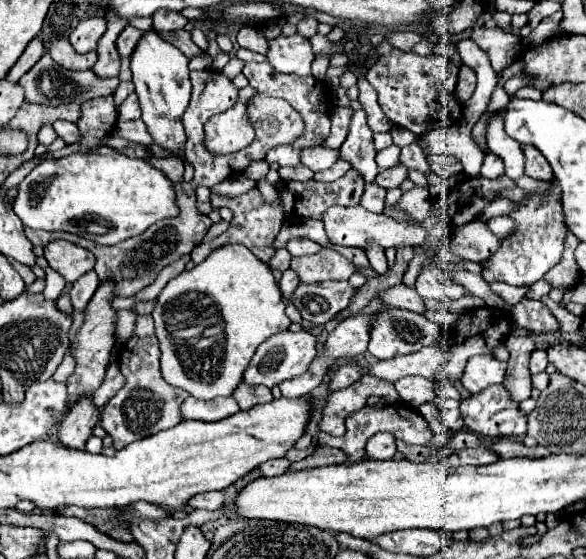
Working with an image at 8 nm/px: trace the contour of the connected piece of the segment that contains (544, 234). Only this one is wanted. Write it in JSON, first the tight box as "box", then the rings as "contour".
{"box":[483,188,567,286],"contour":[[[551,188],[547,190],[533,190],[523,198],[521,202],[513,204],[513,210],[509,216],[515,220],[517,228],[501,240],[499,250],[487,258],[483,268],[485,282],[505,282],[509,286],[533,286],[537,280],[541,280],[551,266],[555,266],[563,254],[565,238],[567,238],[567,224],[563,222],[563,204],[561,198],[555,198],[551,194]]]}

